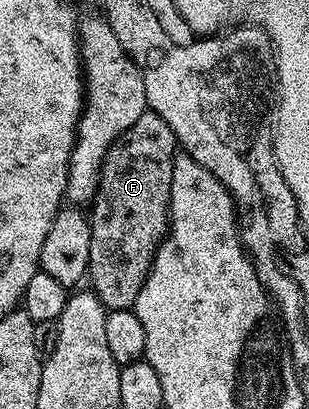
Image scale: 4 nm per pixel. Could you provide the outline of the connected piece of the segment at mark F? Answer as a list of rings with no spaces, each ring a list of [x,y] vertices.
[[[145,112],[110,144],[102,160],[98,191],[89,210],[92,247],[88,281],[107,311],[133,309],[158,247],[170,228],[170,192],[176,142],[160,115]]]

